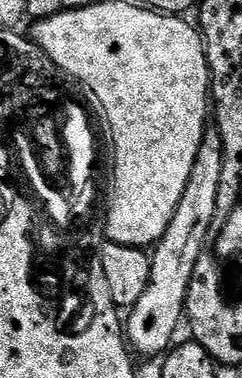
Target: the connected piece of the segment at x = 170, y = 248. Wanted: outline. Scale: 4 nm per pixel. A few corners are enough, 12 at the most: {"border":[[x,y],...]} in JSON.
{"border":[[205,130],[186,193],[130,308],[133,352],[163,356],[218,219],[222,133]]}

